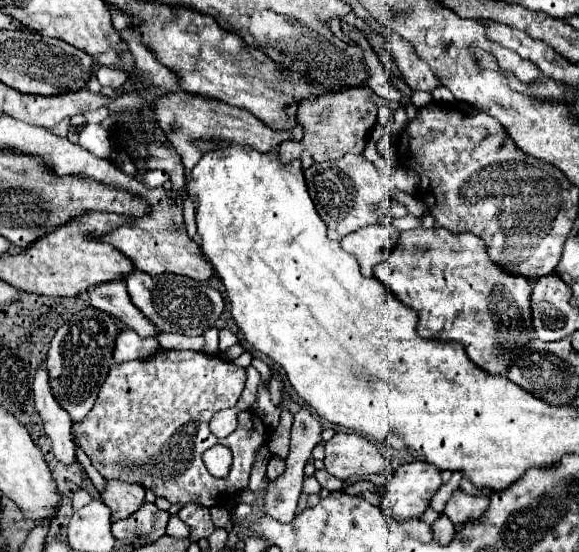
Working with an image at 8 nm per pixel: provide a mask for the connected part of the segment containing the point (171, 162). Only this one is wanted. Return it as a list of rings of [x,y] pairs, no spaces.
[[[149,145],[149,159],[135,159],[137,169],[161,169],[171,175],[171,183],[175,185],[177,193],[183,191],[185,187],[185,175],[183,175],[183,163],[179,153],[173,147],[163,147],[163,145]]]

